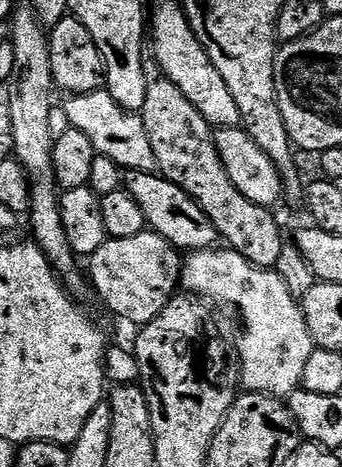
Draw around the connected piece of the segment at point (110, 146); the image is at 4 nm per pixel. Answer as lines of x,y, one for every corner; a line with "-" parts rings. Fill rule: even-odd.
105,90
70,96
64,104
64,111
72,128
80,130
92,141
98,155
112,158
112,162
135,168
141,172
154,172
157,169
156,154
152,154
152,142
148,142
148,130
144,126
141,115
124,110

